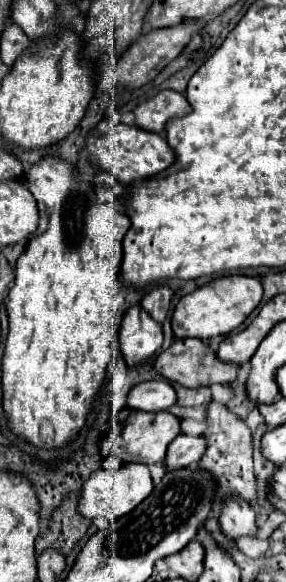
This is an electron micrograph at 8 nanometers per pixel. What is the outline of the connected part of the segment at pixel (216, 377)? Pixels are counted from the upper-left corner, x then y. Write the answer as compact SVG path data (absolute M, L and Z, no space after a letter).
M175 339L175 343L155 359L155 371L169 381L181 383L185 387L209 387L213 383L233 383L237 379L239 365L221 361L217 353L201 339Z

